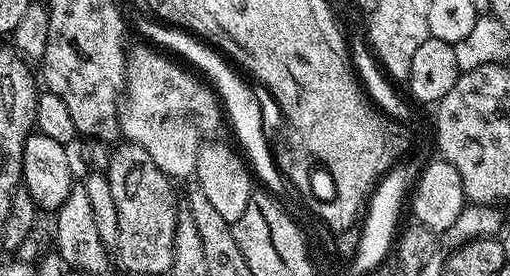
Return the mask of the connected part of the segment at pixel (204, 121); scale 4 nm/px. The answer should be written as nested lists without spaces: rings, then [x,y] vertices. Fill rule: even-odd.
[[[140,44],[128,50],[125,62],[125,92],[119,109],[120,136],[126,142],[143,147],[143,151],[155,159],[155,167],[159,167],[159,171],[163,171],[169,178],[192,178],[197,172],[197,152],[216,134],[213,132],[220,127],[221,119],[223,123],[222,106],[213,89],[200,76],[192,77],[193,73],[188,68],[180,69],[176,60],[168,61],[169,57],[164,52],[148,44]]]

